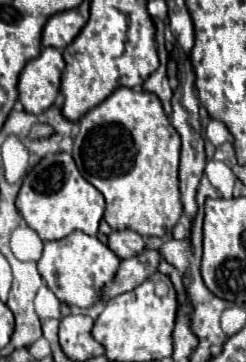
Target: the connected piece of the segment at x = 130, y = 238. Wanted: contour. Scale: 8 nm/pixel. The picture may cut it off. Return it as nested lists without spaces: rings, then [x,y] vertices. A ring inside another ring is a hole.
[[[121,230],[121,232],[111,232],[107,236],[107,246],[119,256],[119,258],[131,258],[143,250],[143,238],[133,232],[133,230]]]

